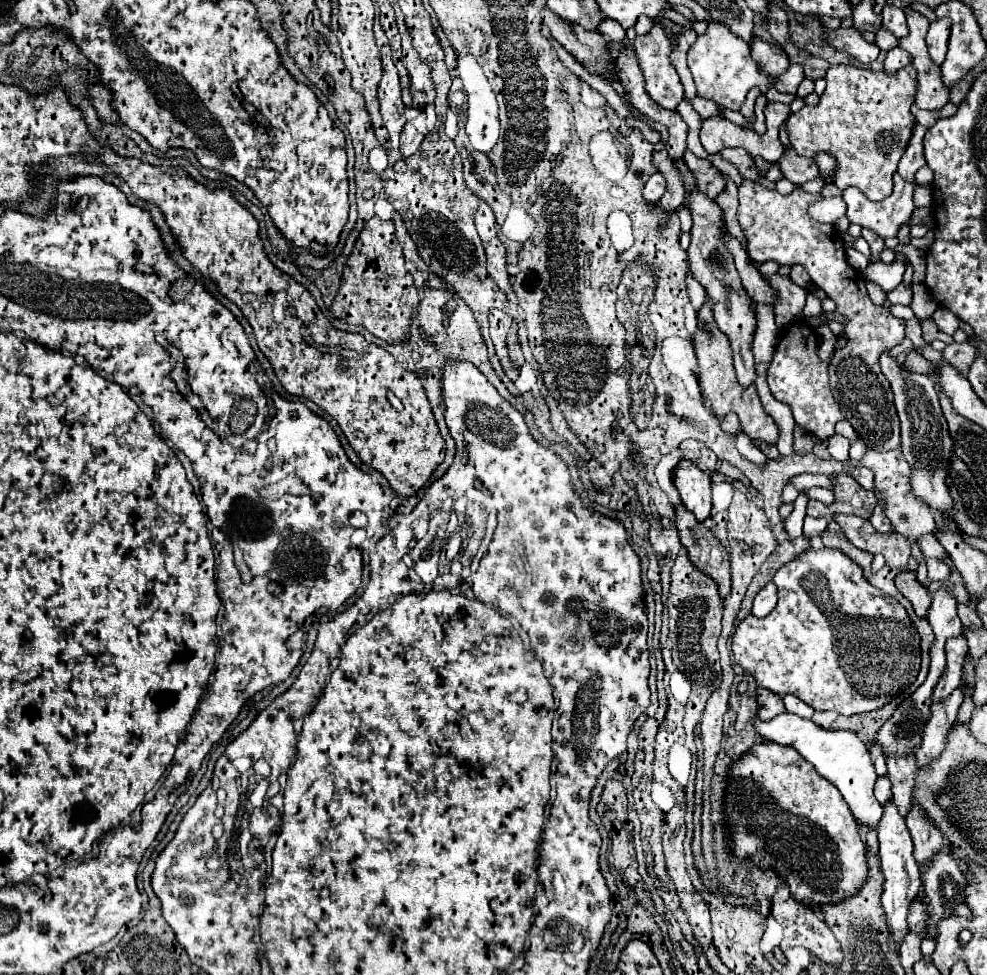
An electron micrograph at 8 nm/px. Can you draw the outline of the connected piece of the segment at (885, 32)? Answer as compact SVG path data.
M881 27L875 33L876 45L881 51L889 51L890 49L898 46L898 38L894 36L888 29Z

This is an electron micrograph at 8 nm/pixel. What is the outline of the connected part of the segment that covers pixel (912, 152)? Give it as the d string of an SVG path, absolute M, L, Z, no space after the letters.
M914 124L914 130L912 130L912 138L908 142L908 148L898 164L898 172L908 178L908 180L914 180L914 174L918 168L922 168L926 164L924 160L924 134L926 134L928 128L924 128L922 124Z

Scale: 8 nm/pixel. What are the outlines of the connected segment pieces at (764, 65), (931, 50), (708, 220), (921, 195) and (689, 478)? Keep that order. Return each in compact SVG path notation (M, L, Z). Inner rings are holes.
M754 38L750 48L752 48L752 60L756 62L756 66L766 76L776 78L776 76L780 76L782 72L788 70L788 66L790 66L788 54L778 44L768 44L768 42Z
M934 20L926 34L926 44L928 54L936 66L940 66L942 60L946 58L948 38L950 38L950 20Z
M696 184L686 196L686 208L690 210L690 216L692 216L692 230L690 230L692 242L688 248L690 272L706 288L706 294L714 300L714 320L716 320L718 328L722 328L722 332L726 332L726 336L730 336L730 342L734 348L734 368L736 368L738 382L742 386L750 386L756 378L754 356L752 356L752 338L754 338L754 330L756 330L756 316L752 312L750 298L746 296L746 292L740 286L738 272L734 268L734 260L732 260L730 252L726 252L726 248L722 248L722 236L718 236L718 220L724 220L722 210L718 208L718 204L714 200L710 200L706 194L702 194Z
M916 188L914 190L914 204L916 204L916 208L930 208L932 206L932 190Z
M680 460L674 468L674 486L682 498L682 504L696 516L698 522L704 522L712 506L710 476L696 468L690 460Z

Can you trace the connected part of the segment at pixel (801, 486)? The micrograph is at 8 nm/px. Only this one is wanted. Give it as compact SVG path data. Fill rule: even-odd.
M800 474L800 476L794 476L794 478L790 480L790 484L796 486L800 492L802 492L802 490L808 490L808 488L812 488L812 486L830 488L830 480L828 480L828 476L824 476L824 474Z

